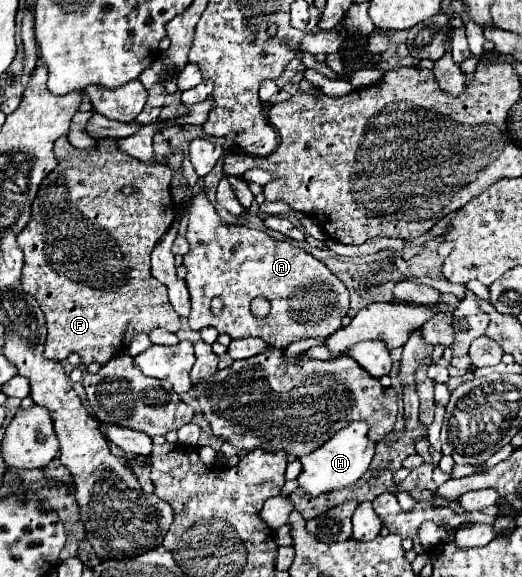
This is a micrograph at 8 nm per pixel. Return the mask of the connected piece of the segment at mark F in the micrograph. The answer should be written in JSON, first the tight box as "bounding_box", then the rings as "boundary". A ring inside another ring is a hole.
{"bounding_box":[17,136,181,366],"boundary":[[[61,136],[55,142],[55,156],[59,164],[43,178],[31,206],[27,228],[17,234],[25,258],[21,288],[31,294],[45,312],[49,330],[45,358],[61,362],[67,354],[77,352],[83,366],[91,362],[105,366],[111,358],[127,350],[133,336],[141,332],[149,334],[155,328],[177,332],[181,326],[179,314],[169,304],[167,288],[151,276],[151,250],[175,220],[169,186],[171,170],[163,164],[145,164],[117,150],[117,140],[113,138],[97,138],[97,144],[91,148],[73,148],[67,136]],[[127,184],[133,184],[137,194],[125,196],[121,188]]]}

